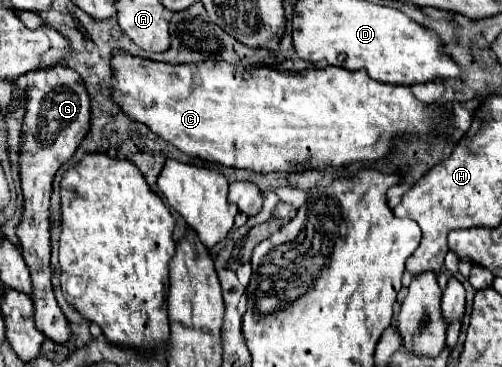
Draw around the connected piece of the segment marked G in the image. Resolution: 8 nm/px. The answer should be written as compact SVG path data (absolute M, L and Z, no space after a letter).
M55 64L47 70L35 70L23 76L25 78L25 94L27 94L27 114L25 114L25 124L23 124L23 136L21 136L21 188L23 188L23 196L25 196L25 212L23 212L23 220L17 226L17 236L21 240L21 252L25 258L25 264L31 272L31 280L33 280L33 304L35 304L35 326L39 328L39 332L45 334L45 338L57 342L57 344L65 344L71 338L71 326L69 320L65 318L65 314L61 312L55 294L53 294L53 286L51 286L51 268L49 268L49 196L51 196L51 184L55 178L55 172L59 170L61 164L65 164L75 150L79 148L81 140L85 138L85 134L91 128L91 98L87 96L87 88L83 88L83 78L67 68L65 64Z

